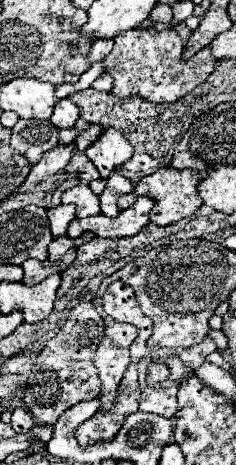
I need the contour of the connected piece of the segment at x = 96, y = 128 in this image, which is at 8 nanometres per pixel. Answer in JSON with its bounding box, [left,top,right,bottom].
[76,124,102,152]

